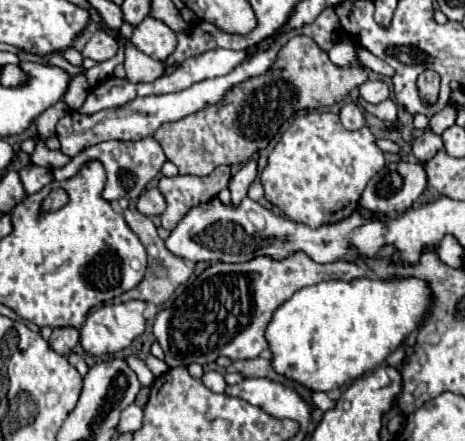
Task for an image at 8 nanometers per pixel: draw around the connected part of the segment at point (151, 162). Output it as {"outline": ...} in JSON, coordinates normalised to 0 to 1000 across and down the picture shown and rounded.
{"outline":[[[312,311],[312,315],[299,315],[299,320],[226,320],[226,324],[213,324],[213,329],[200,329],[200,333],[183,338],[174,351],[157,356],[153,370],[144,370],[131,383],[118,383],[114,397],[118,397],[123,410],[153,406],[174,388],[178,374],[187,374],[196,365],[213,365],[226,379],[230,415],[226,415],[226,429],[222,429],[222,451],[243,456],[243,451],[260,451],[260,447],[295,451],[308,438],[312,420],[346,388],[359,356],[355,356],[346,329],[329,311]]]}

